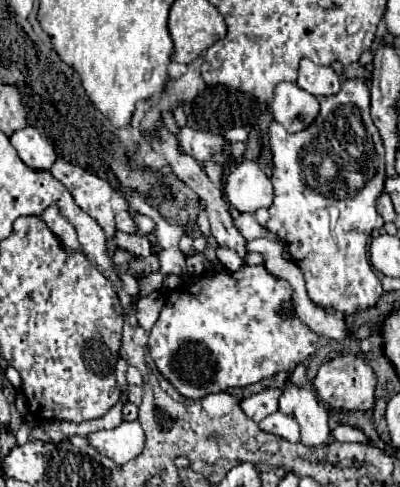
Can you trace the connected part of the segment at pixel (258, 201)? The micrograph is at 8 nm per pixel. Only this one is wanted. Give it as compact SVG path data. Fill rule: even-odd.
M239 161L225 177L225 197L235 211L255 213L273 203L273 187L257 163Z

